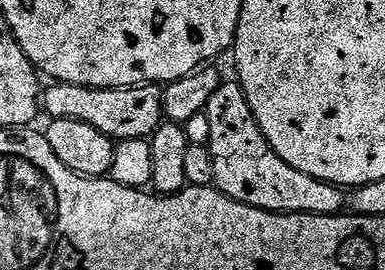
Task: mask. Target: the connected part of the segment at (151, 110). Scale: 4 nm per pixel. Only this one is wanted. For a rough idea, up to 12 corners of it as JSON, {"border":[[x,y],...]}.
{"border":[[53,83],[50,118],[91,123],[114,142],[163,123],[160,84],[92,89]]}

